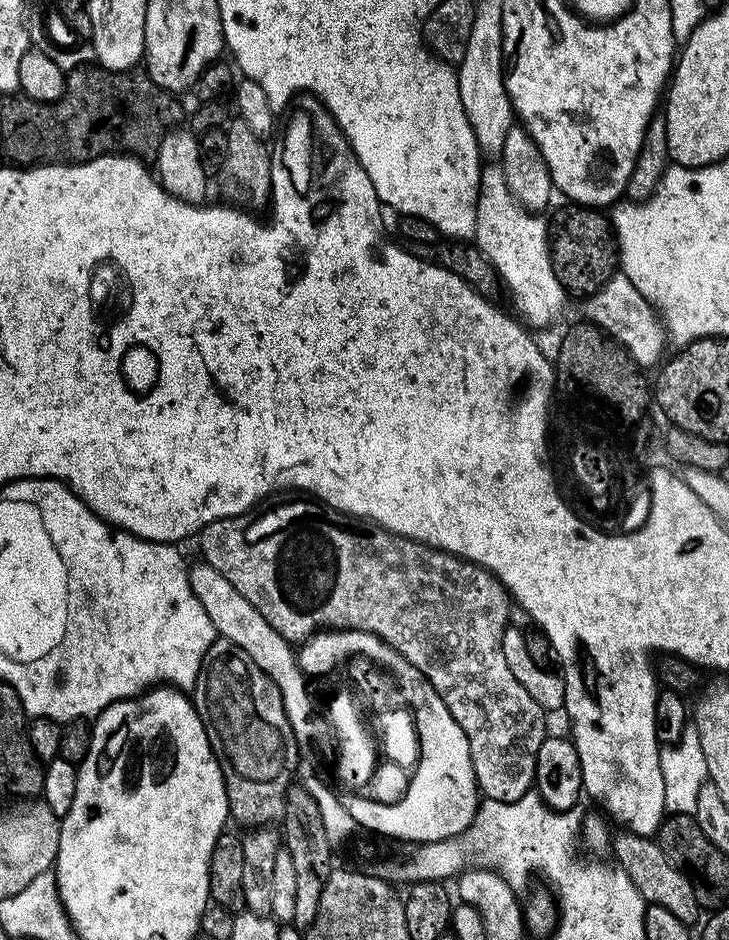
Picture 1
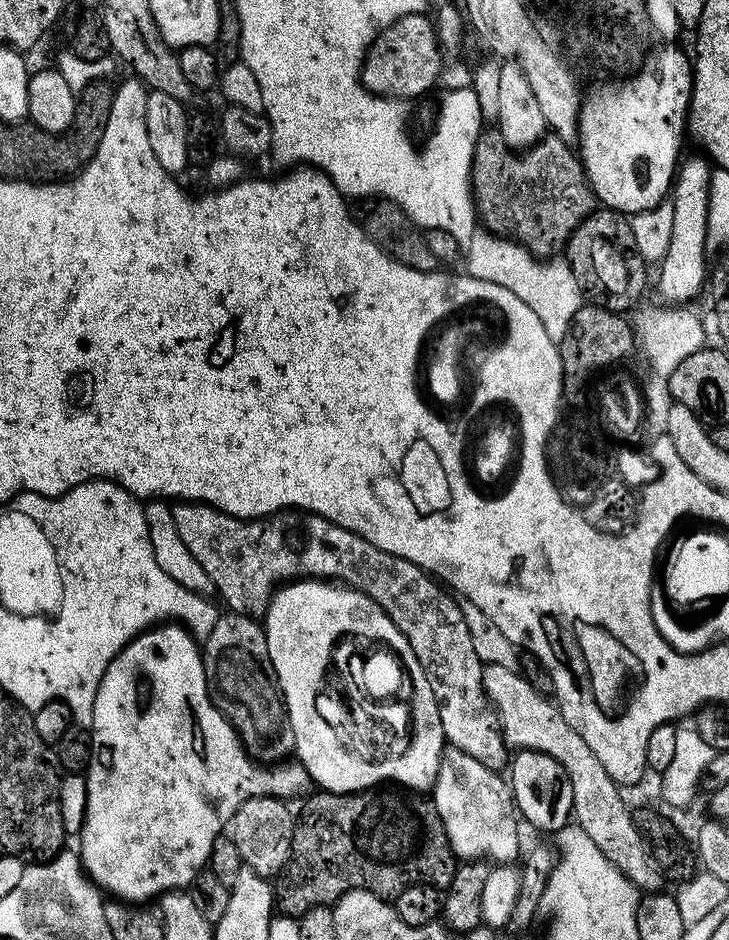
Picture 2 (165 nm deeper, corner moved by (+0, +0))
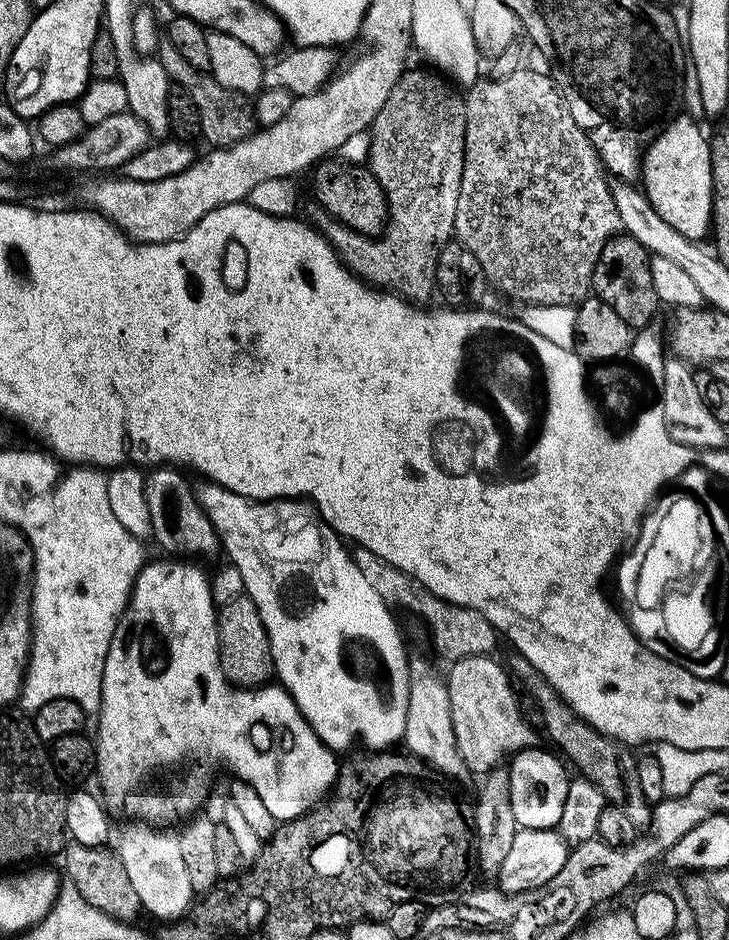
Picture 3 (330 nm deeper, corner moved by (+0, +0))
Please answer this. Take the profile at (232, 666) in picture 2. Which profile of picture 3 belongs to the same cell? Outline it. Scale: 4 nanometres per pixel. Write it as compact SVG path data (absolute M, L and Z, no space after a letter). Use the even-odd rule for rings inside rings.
M246 594L234 598L234 602L226 602L226 606L218 609L216 618L218 630L218 654L222 674L233 686L263 686L273 679L272 655L266 630L262 626L262 618L258 614L258 606Z

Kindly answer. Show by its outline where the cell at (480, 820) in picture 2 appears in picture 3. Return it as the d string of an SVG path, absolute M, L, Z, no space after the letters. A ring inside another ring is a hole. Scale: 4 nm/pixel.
M413 655L409 659L408 677L410 678L410 702L406 710L406 730L403 739L407 751L419 760L423 760L425 764L431 764L445 777L465 775L464 759L456 748L454 726L450 718L447 683L441 675L439 678L431 662L424 656Z

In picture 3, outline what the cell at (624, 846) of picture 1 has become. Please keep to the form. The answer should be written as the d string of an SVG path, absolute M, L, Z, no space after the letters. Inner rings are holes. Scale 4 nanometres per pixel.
M491 655L467 656L455 661L449 667L452 669L448 676L446 674L456 748L469 773L489 772L490 769L503 765L513 754L523 752L537 743L535 730L524 721L524 716L520 713L509 669L501 661L500 665L492 659L496 658Z

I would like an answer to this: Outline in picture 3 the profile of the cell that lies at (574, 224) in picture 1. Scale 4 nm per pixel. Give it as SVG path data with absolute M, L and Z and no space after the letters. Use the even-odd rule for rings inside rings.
M617 234L606 242L592 272L591 291L633 330L647 329L656 311L662 308L654 290L654 278L650 274L651 261L652 256L642 246L642 242L627 234Z

